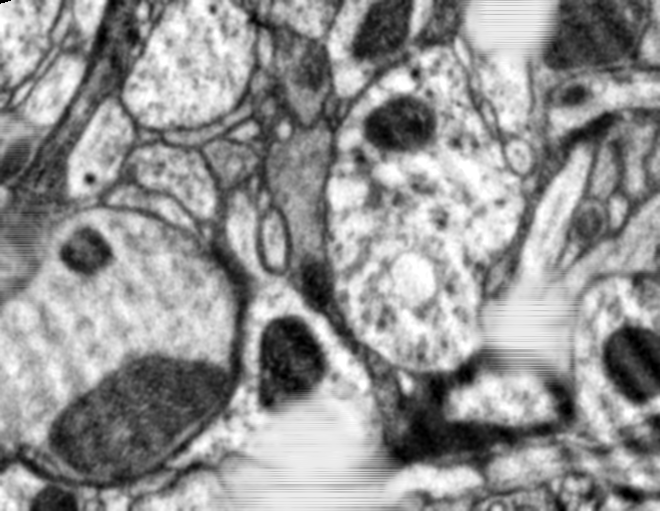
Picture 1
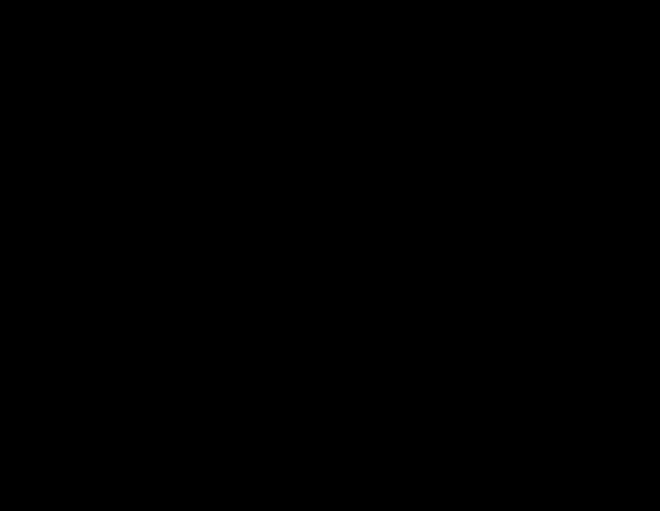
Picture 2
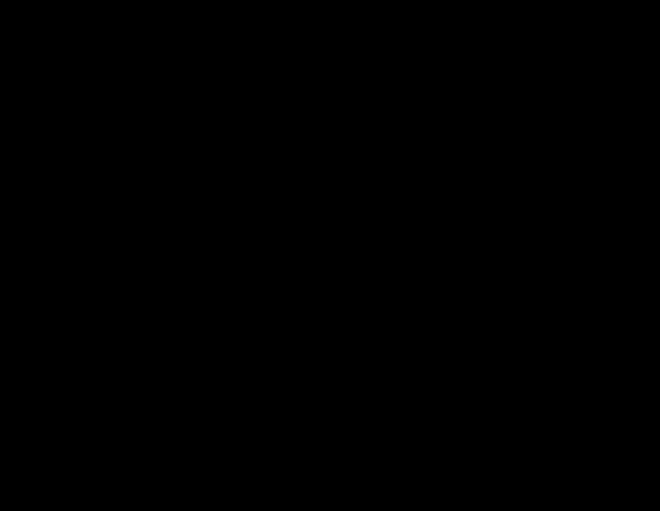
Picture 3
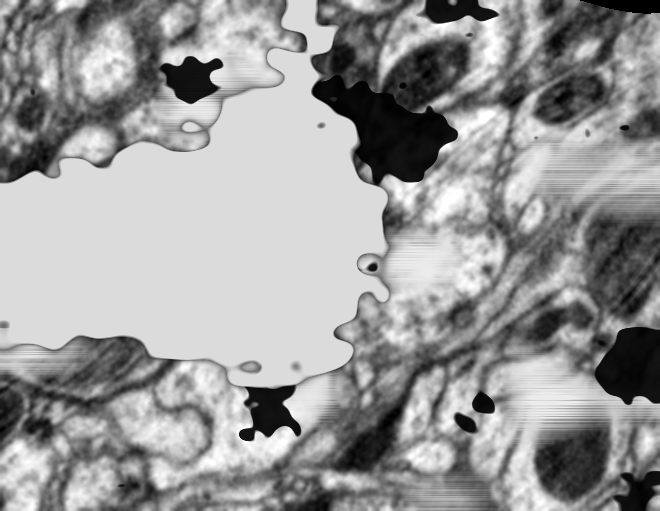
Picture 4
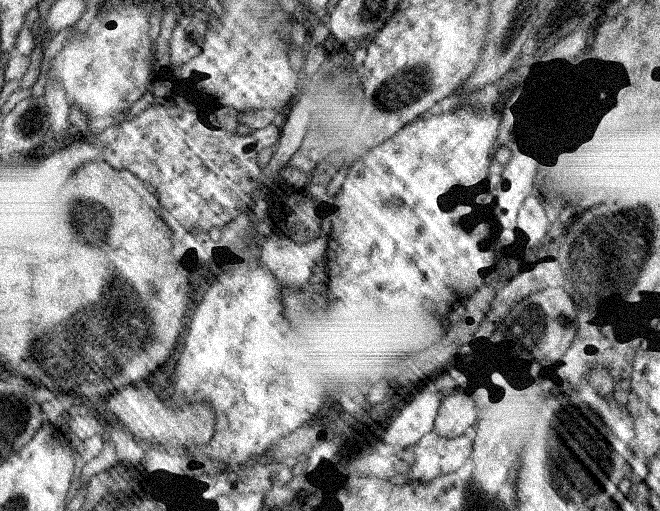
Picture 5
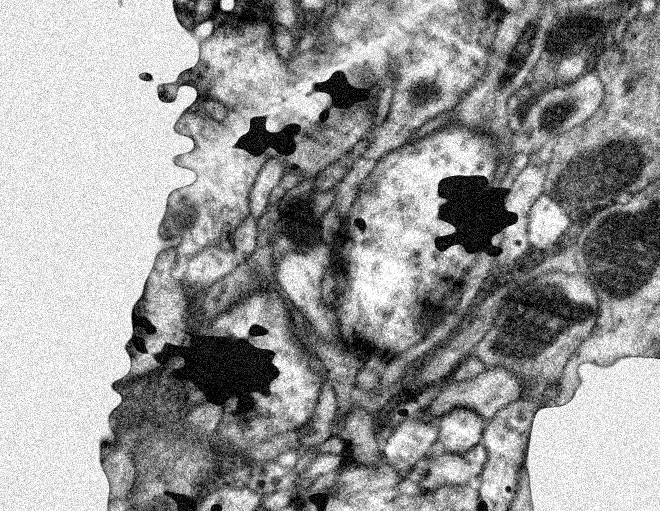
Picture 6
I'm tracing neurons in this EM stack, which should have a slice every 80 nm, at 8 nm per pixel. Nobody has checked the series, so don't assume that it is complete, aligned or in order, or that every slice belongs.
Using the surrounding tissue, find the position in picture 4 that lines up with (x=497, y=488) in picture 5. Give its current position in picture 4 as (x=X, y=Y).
(x=486, y=491)

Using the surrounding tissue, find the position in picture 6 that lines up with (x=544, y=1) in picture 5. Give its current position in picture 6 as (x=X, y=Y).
(x=553, y=12)

